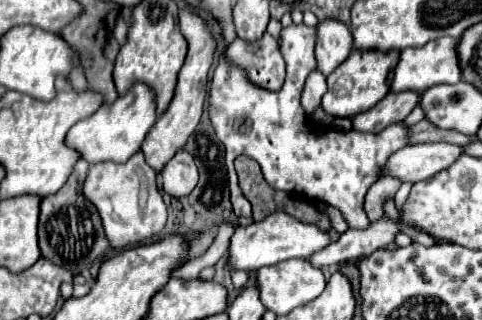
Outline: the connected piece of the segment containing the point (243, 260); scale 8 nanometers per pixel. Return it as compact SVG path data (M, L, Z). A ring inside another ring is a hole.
M275 211L259 223L235 229L235 233L231 237L231 245L229 245L229 255L231 255L229 269L255 271L259 267L277 265L279 261L287 261L287 259L295 259L295 257L309 259L313 253L325 249L329 243L331 243L329 231L323 231L315 225L297 221L295 217L291 217L283 211Z

